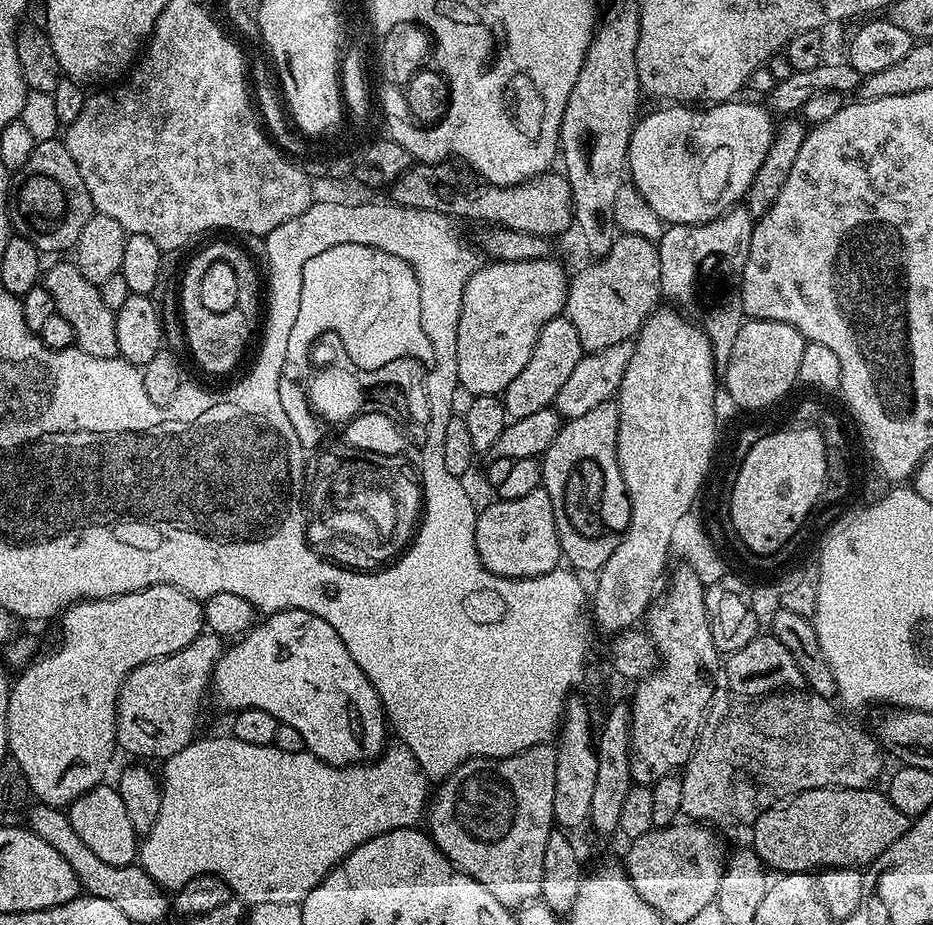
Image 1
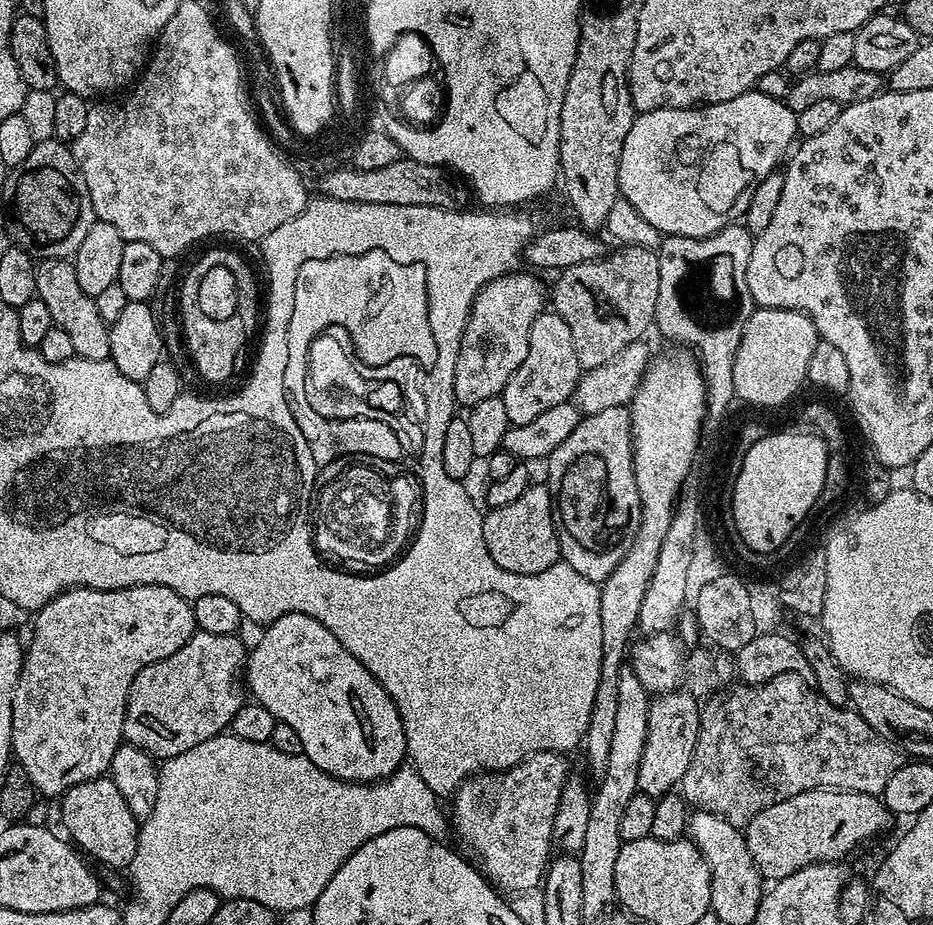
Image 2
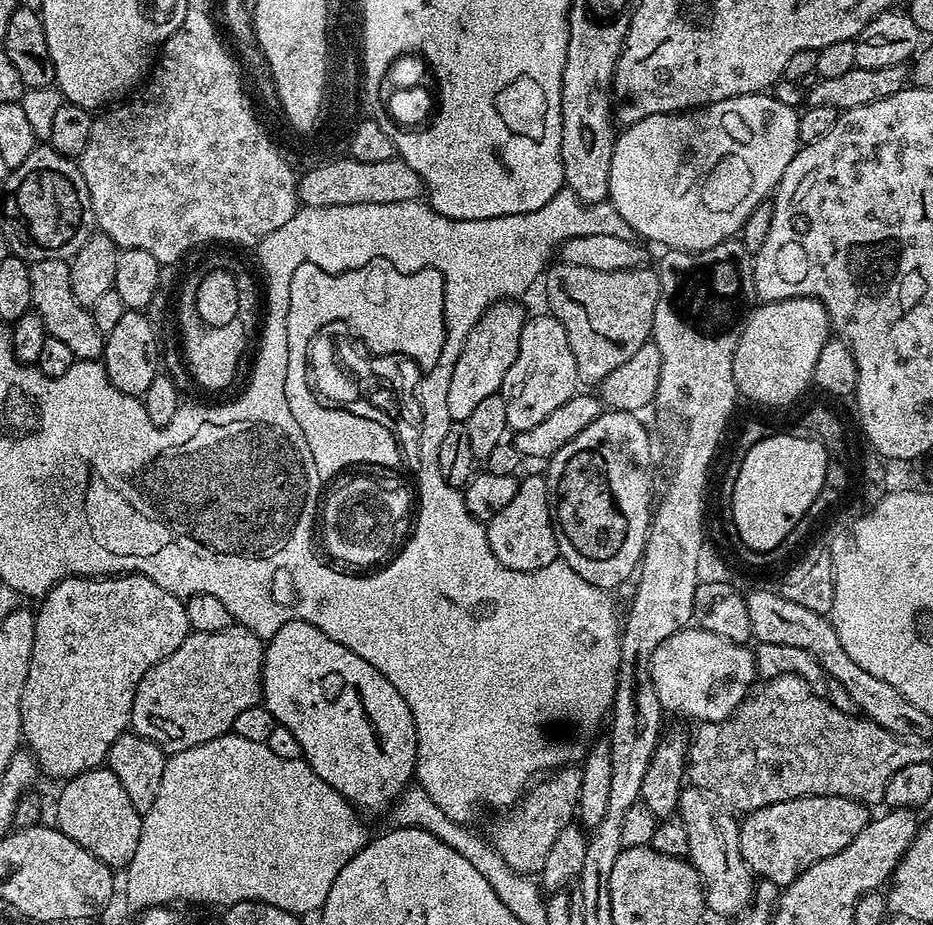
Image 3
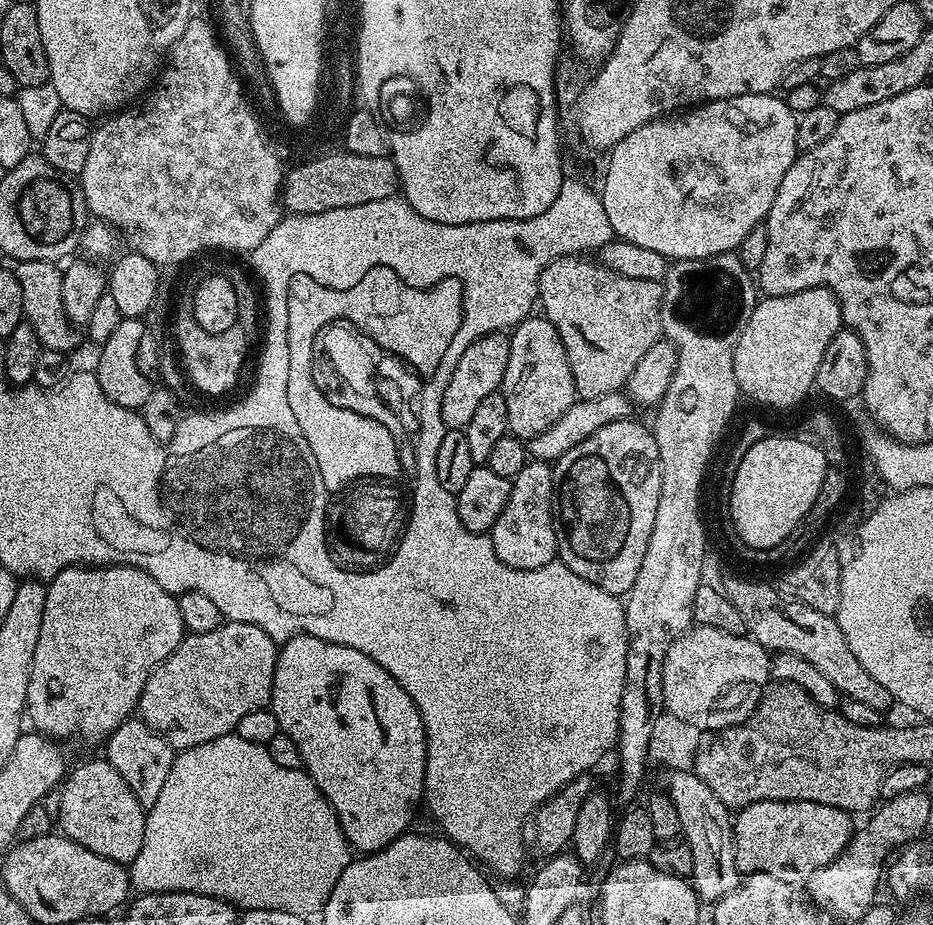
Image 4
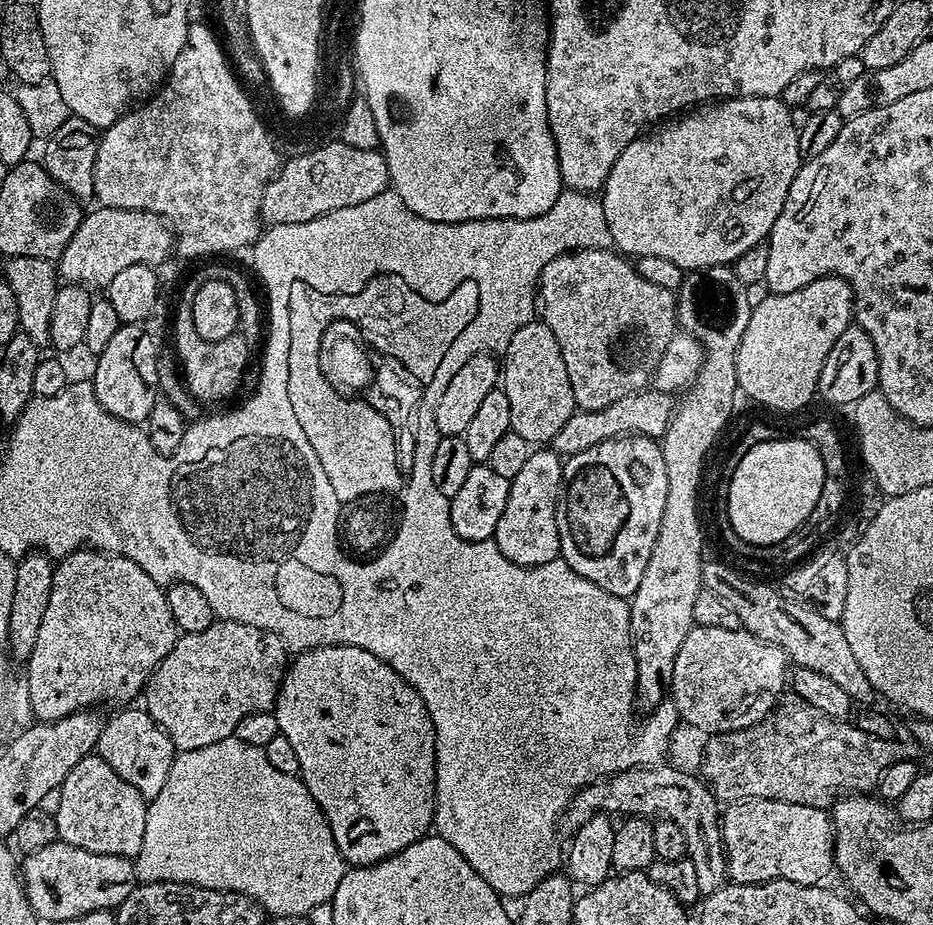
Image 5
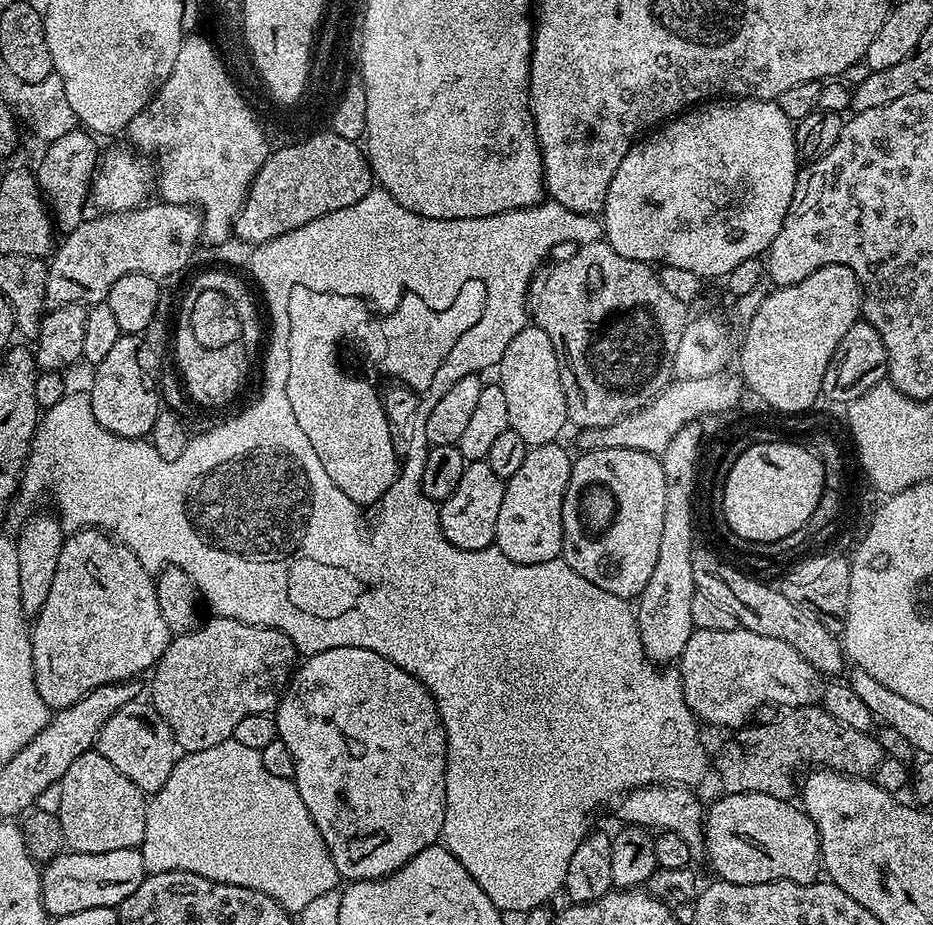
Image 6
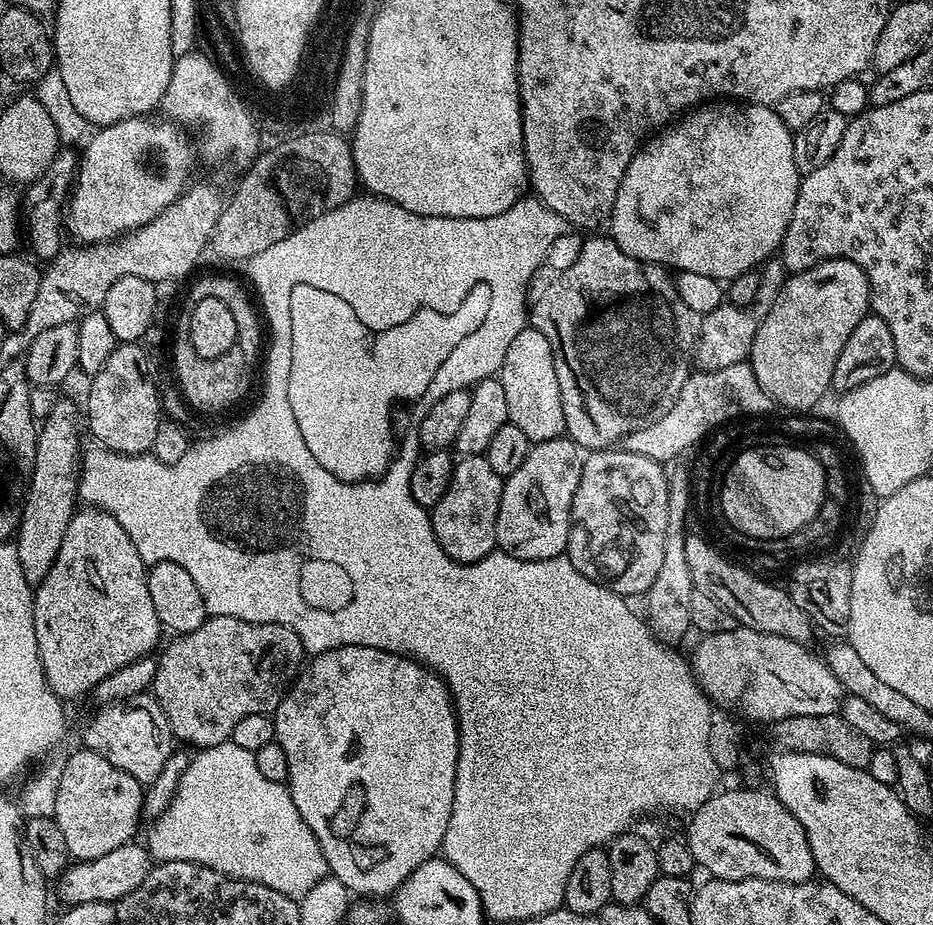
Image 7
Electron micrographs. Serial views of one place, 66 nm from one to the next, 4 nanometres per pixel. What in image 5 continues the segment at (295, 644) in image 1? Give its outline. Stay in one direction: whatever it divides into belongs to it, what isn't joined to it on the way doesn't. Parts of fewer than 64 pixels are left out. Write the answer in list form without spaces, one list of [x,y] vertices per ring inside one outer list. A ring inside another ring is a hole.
[[[326,644],[318,648],[309,648],[301,652],[289,663],[284,680],[280,683],[280,693],[276,695],[276,721],[280,727],[280,735],[294,746],[294,754],[298,754],[299,777],[304,781],[306,790],[318,802],[324,812],[328,825],[332,831],[334,842],[342,854],[345,865],[353,868],[370,866],[398,854],[398,850],[406,850],[414,842],[429,835],[434,824],[434,810],[436,809],[436,739],[434,738],[434,722],[430,722],[430,714],[418,698],[418,690],[404,681],[397,672],[382,658],[374,658],[370,650],[362,650],[358,646],[344,646],[342,644]]]

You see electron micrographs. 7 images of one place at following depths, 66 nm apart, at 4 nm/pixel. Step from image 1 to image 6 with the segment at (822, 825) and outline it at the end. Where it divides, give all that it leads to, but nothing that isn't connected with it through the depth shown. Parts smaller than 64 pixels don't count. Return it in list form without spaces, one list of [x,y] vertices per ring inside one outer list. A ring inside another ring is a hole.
[[[730,792],[721,795],[721,800],[716,800],[706,808],[704,817],[704,851],[706,860],[712,863],[712,868],[716,871],[715,875],[719,879],[726,882],[734,882],[735,884],[765,884],[771,880],[789,880],[795,884],[811,884],[817,879],[816,875],[821,875],[822,865],[820,862],[820,839],[818,838],[818,830],[816,823],[808,817],[808,813],[803,807],[792,805],[791,799],[783,800],[782,798],[774,798],[770,794],[758,794],[757,792]]]

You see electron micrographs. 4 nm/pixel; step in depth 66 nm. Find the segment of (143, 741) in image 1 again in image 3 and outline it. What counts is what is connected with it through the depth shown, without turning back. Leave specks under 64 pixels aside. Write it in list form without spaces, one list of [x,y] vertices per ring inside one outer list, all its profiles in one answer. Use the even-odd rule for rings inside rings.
[[[232,623],[226,630],[218,630],[215,634],[202,634],[201,632],[192,632],[184,641],[182,646],[178,646],[178,650],[174,650],[174,654],[170,654],[166,658],[162,658],[162,662],[158,662],[150,670],[146,670],[146,674],[142,678],[142,682],[138,682],[138,690],[134,694],[134,706],[132,707],[131,731],[137,736],[146,738],[150,742],[154,742],[161,748],[165,754],[181,752],[182,750],[190,750],[194,746],[202,746],[202,742],[210,742],[219,736],[227,736],[234,726],[234,718],[238,718],[238,714],[242,714],[242,710],[246,710],[250,706],[261,703],[262,700],[262,666],[264,665],[264,645],[265,641],[256,636],[248,628],[242,624]]]

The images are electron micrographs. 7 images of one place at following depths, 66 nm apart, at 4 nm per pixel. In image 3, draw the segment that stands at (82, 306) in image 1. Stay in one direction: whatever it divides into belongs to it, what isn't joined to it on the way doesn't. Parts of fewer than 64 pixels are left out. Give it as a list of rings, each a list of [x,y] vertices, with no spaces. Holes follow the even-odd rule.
[[[33,260],[28,265],[30,270],[30,298],[34,311],[40,315],[50,336],[58,342],[70,346],[77,360],[99,361],[104,355],[105,333],[94,326],[94,318],[89,309],[83,308],[70,290],[70,270],[68,260]]]

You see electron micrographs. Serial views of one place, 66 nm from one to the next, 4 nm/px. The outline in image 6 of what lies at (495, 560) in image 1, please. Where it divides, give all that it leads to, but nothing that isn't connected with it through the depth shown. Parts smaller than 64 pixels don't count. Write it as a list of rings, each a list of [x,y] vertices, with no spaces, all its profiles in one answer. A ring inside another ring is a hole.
[[[560,442],[538,444],[529,447],[522,467],[512,475],[504,485],[502,507],[498,510],[498,526],[496,527],[495,547],[519,564],[541,564],[557,559],[561,555],[562,542],[562,502],[566,494],[566,486],[570,482],[573,457],[568,456]]]

